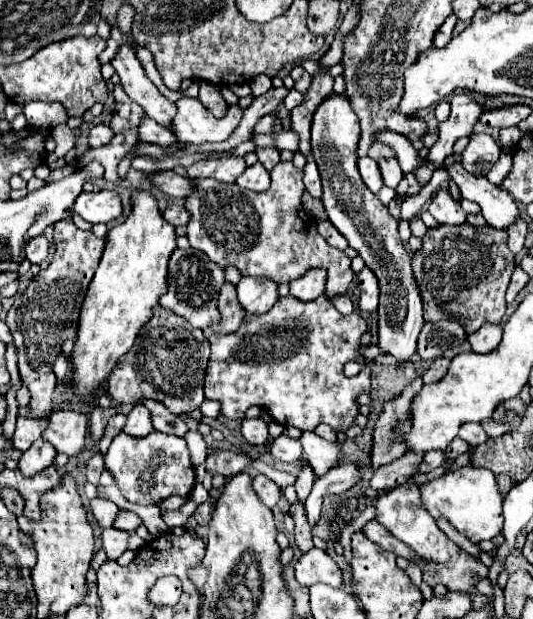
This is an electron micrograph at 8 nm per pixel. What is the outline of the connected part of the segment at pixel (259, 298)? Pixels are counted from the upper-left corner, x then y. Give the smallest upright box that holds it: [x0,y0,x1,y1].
[237,276,277,314]

